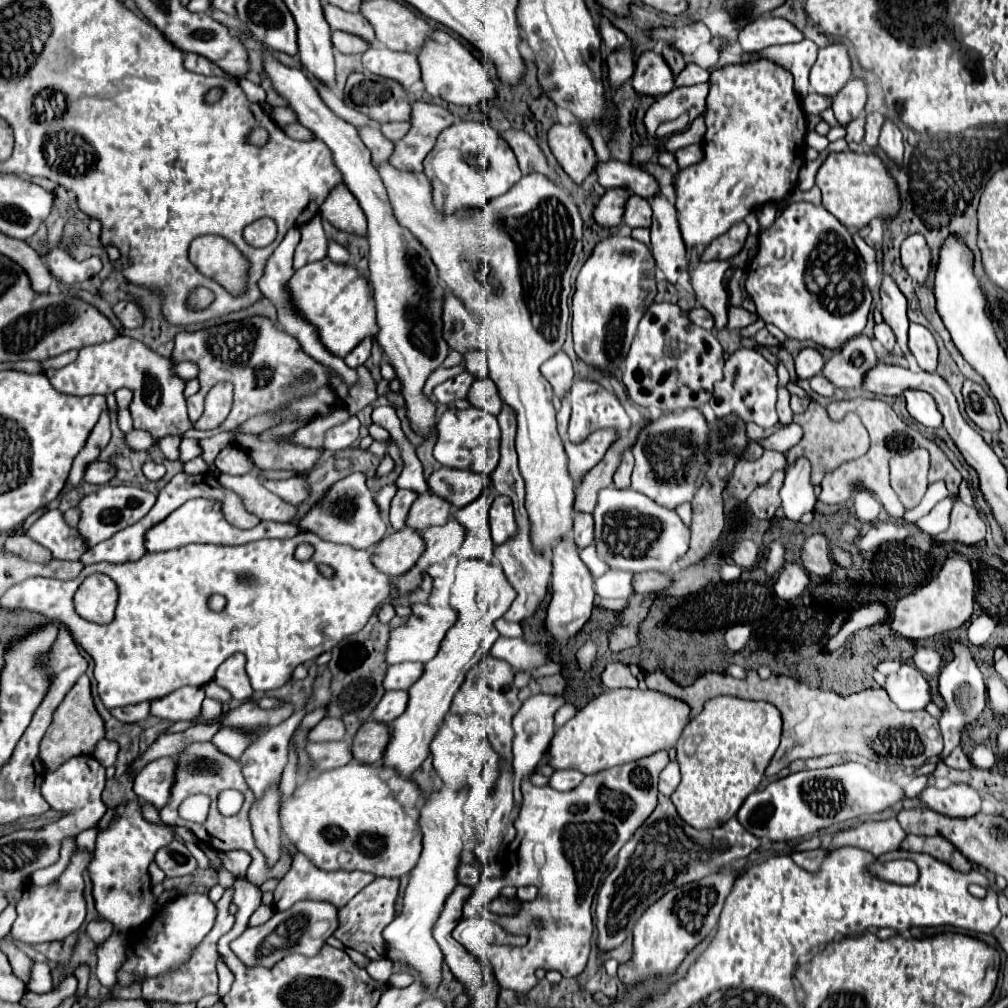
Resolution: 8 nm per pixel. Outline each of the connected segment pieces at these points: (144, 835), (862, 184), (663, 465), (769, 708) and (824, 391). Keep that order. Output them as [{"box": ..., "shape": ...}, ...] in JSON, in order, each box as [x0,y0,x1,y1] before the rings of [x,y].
[{"box":[87,801,197,989],"shape":[[[125,801],[117,807],[119,819],[115,819],[105,831],[97,835],[97,847],[93,861],[87,871],[93,881],[93,897],[99,915],[113,923],[113,935],[99,945],[97,949],[97,977],[103,987],[113,989],[117,985],[117,971],[125,963],[129,933],[135,927],[141,927],[153,917],[153,893],[147,867],[153,861],[155,853],[173,841],[173,831],[181,835],[183,841],[197,841],[197,837],[187,827],[169,827],[153,825],[141,817],[139,801]]]},{"box":[815,153,899,229],"shape":[[[829,153],[823,165],[817,171],[815,185],[821,189],[823,207],[835,215],[845,227],[861,229],[877,215],[895,215],[899,211],[899,195],[893,177],[887,171],[887,165],[875,153]]]},{"box":[631,409,707,509],"shape":[[[697,409],[661,415],[641,431],[633,447],[635,469],[631,475],[631,489],[645,493],[649,499],[667,509],[675,509],[675,505],[691,501],[697,475],[705,465],[705,441],[707,421]]]},{"box":[671,695,781,829],"shape":[[[727,695],[709,699],[677,743],[681,783],[671,801],[681,819],[695,829],[711,829],[735,817],[747,795],[759,787],[765,767],[779,747],[781,725],[781,713],[767,701],[743,701]]]},{"box":[809,373,835,397],"shape":[[[821,373],[815,375],[813,379],[809,379],[809,383],[811,383],[811,389],[813,389],[815,393],[823,395],[823,397],[833,397],[833,393],[835,393],[835,387],[829,383],[829,379],[821,377]]]}]

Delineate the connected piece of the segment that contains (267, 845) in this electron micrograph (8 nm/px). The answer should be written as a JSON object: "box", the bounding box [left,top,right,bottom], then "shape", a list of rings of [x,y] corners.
{"box":[249,789,281,867],"shape":[[[271,789],[265,799],[255,801],[249,813],[257,847],[265,855],[267,867],[281,857],[281,825],[279,825],[279,791]]]}

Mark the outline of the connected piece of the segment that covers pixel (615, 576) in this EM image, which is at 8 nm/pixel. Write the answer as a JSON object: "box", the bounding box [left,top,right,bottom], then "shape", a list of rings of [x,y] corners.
{"box":[595,571,635,599],"shape":[[[607,571],[603,577],[595,581],[595,589],[601,597],[629,599],[631,595],[635,595],[633,579],[635,579],[635,573],[631,571]]]}

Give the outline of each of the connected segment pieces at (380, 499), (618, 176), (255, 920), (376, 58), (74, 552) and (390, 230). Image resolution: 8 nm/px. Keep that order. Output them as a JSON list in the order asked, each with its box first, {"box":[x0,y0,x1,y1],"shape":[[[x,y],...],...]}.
[{"box":[375,485,397,525],"shape":[[[387,485],[375,497],[375,503],[377,503],[377,507],[381,511],[381,517],[385,519],[387,525],[389,525],[389,505],[391,505],[391,499],[395,497],[395,493],[397,493],[397,487],[395,485]]]},{"box":[595,161,659,199],"shape":[[[607,161],[607,163],[597,163],[595,171],[597,181],[601,187],[611,189],[611,187],[625,187],[635,195],[641,195],[645,199],[651,199],[655,193],[659,193],[657,181],[645,173],[643,169],[631,167],[621,161]]]},{"box":[249,905,273,925],"shape":[[[259,905],[259,909],[251,915],[251,921],[249,921],[249,925],[263,925],[271,915],[273,915],[273,907],[271,905]]]},{"box":[363,47,421,89],"shape":[[[369,47],[363,53],[363,67],[375,75],[399,81],[405,89],[421,79],[421,69],[415,55],[393,53],[385,47]]]},{"box":[27,509,89,559],"shape":[[[51,509],[41,515],[27,535],[47,547],[57,559],[79,559],[89,547],[79,529],[70,527],[59,509]]]},{"box":[265,53,449,437],"shape":[[[265,53],[265,71],[273,83],[273,87],[289,101],[289,107],[295,111],[297,121],[311,129],[317,139],[321,139],[333,153],[333,163],[341,171],[345,185],[357,197],[361,209],[365,211],[369,223],[369,281],[373,285],[375,301],[377,301],[377,343],[383,353],[393,363],[399,381],[403,383],[403,397],[407,401],[407,415],[411,419],[411,427],[429,437],[435,429],[435,405],[427,399],[421,389],[431,371],[435,371],[445,357],[449,355],[449,345],[443,339],[443,323],[441,323],[441,307],[445,299],[445,285],[437,277],[437,267],[431,261],[429,251],[421,241],[393,219],[393,209],[389,207],[389,197],[385,195],[385,185],[377,175],[377,169],[371,163],[371,153],[363,145],[357,129],[337,117],[325,101],[319,97],[317,89],[311,81],[299,71],[281,65],[269,53]]]}]

